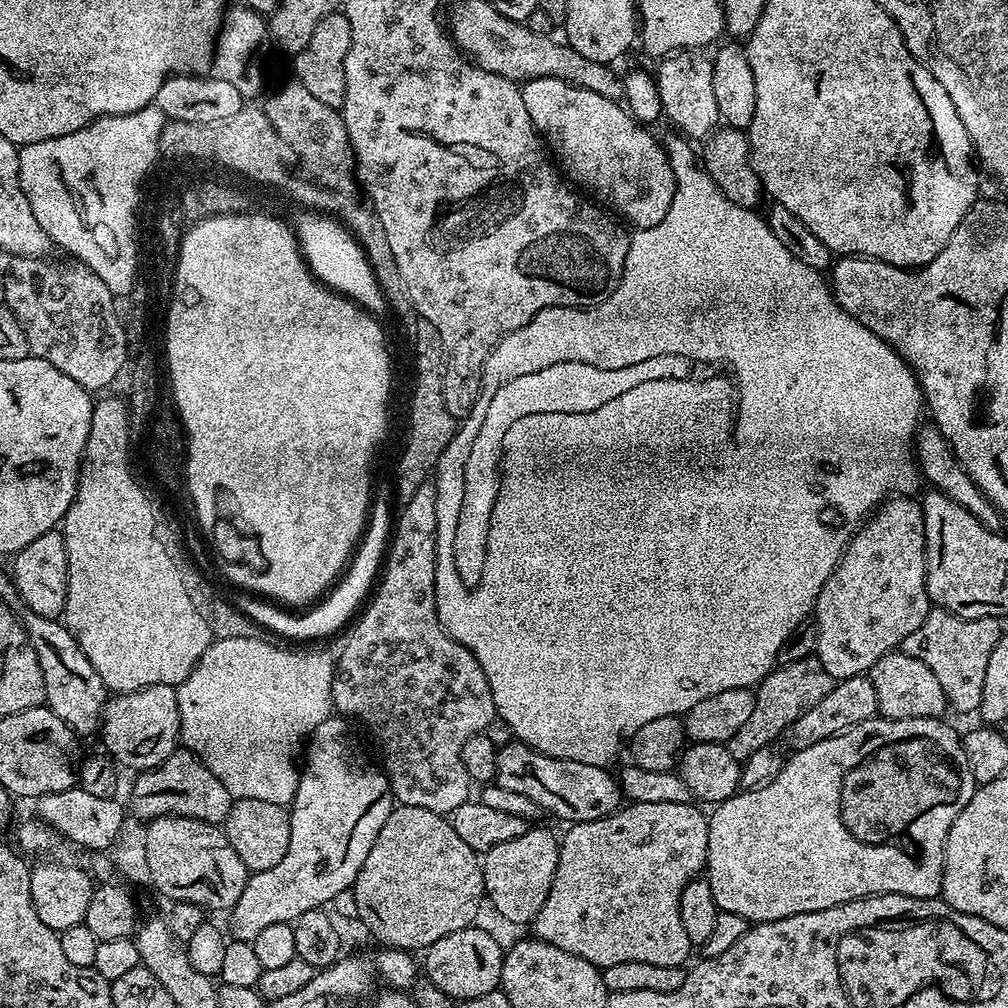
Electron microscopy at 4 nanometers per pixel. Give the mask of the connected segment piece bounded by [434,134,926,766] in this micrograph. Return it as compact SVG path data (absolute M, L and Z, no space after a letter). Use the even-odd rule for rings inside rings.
M671 134L671 135L672 135L672 136L668 136L668 137L666 137L666 138L665 138L665 137L663 137L663 140L662 140L662 143L663 143L663 146L664 146L664 152L665 152L665 153L666 153L666 155L668 155L668 161L669 161L669 162L670 162L670 166L671 166L671 167L672 167L672 169L673 169L673 170L674 170L674 178L675 178L675 179L676 179L676 189L675 189L675 190L674 190L674 198L673 198L673 199L672 199L672 201L671 201L671 202L670 202L670 210L666 210L666 218L662 218L662 222L658 222L658 226L650 226L650 227L649 227L649 228L637 228L637 229L635 229L635 231L633 231L633 232L632 232L632 233L631 233L631 235L629 235L629 237L628 237L628 253L627 253L627 254L626 254L626 262L625 262L625 263L624 263L624 269L623 269L623 270L622 270L622 274L621 274L621 278L620 278L620 285L618 285L618 286L617 286L617 287L616 287L616 289L615 289L615 290L614 290L614 294L610 294L610 296L609 296L609 297L606 297L606 299L605 299L605 300L604 300L604 301L602 301L602 303L601 303L601 304L595 304L595 305L593 305L593 307L592 307L592 308L549 308L549 309L547 309L547 312L546 312L546 314L541 314L541 315L539 315L539 316L536 316L536 317L535 317L535 318L534 318L534 319L532 319L532 320L531 320L531 321L530 321L530 322L526 322L526 326L525 326L525 327L522 327L522 328L519 328L519 329L518 329L518 330L514 330L514 331L513 331L513 332L511 332L511 333L510 333L510 334L506 334L506 335L505 335L505 336L503 336L503 338L502 338L502 339L501 339L501 340L500 340L500 341L498 341L498 343L496 343L496 349L495 349L495 350L494 350L494 351L492 351L492 352L491 352L491 354L489 354L489 355L488 355L488 361L487 361L487 362L486 362L486 366L485 366L485 367L484 367L484 381L482 381L482 383L481 383L481 384L480 384L480 395L479 395L479 396L477 396L477 397L476 397L476 405L475 405L475 406L474 406L474 410L470 410L470 414L469 414L469 415L468 415L468 416L467 416L467 418L466 418L466 419L464 419L464 420L463 420L463 421L462 421L462 423L461 423L461 424L460 424L460 425L459 425L459 427L457 427L457 429L456 429L456 435L455 435L455 436L453 436L453 437L452 437L452 441L451 441L451 442L450 442L450 443L448 443L448 445L447 445L447 446L445 446L445 447L444 447L444 453L443 453L443 454L442 454L442 455L440 455L440 460L439 460L439 462L437 462L437 464L436 464L436 467L435 467L435 469L434 469L434 472L435 472L435 476L436 476L436 475L437 475L437 476L436 476L436 481L434 481L434 487L435 487L435 489L436 489L436 613L437 613L437 614L438 614L438 618L439 618L439 619L440 619L440 624L441 624L441 626L443 626L443 628L444 628L444 629L446 629L446 630L447 630L447 631L448 631L448 635L449 635L449 636L452 636L452 637L454 637L454 638L455 638L455 640L457 640L457 641L458 641L458 643L460 643L460 644L461 644L461 645L462 645L462 646L466 646L466 647L467 647L467 648L469 648L469 650L471 650L471 652L472 652L472 653L473 653L473 654L474 654L474 658L478 658L478 662L479 662L479 663L480 663L480 665L481 665L481 666L482 666L482 670L483 670L483 671L484 671L484 673L485 673L485 674L486 674L486 682L490 682L490 694L491 694L491 695L492 695L492 697L493 697L493 698L494 698L494 706L495 706L495 707L496 707L496 714L497 714L497 717L500 717L500 718L502 718L502 719L505 719L505 720L506 720L506 722L510 722L510 726L511 726L511 728L512 728L512 730L513 730L513 734L514 734L514 736L515 736L515 739L517 739L517 740L519 740L519 741L520 741L520 743L522 743L522 744L529 744L529 745L530 745L530 747L531 747L531 748L536 748L536 749L537 749L537 750L539 750L539 752L541 752L541 753L542 753L542 754L546 754L546 755L547 755L547 756L553 756L553 757L554 757L554 758L562 758L562 759L563 759L563 760L573 760L573 761L574 761L574 762L586 762L586 763L587 763L587 764L599 764L599 765L601 765L601 766L604 766L604 765L607 765L607 764L608 764L608 763L609 763L609 762L608 762L608 761L607 761L607 760L612 760L612 759L614 759L614 758L615 758L615 756L616 756L616 755L618 755L618 754L619 754L619 752L620 752L620 748L621 748L621 752L622 752L622 749L623 749L623 748L624 748L624 747L625 747L625 745L627 745L627 743L628 743L628 741L629 741L629 740L631 740L631 738L632 738L632 736L633 736L633 735L634 735L634 734L638 734L638 730L642 730L642 726L646 726L646 722L654 722L654 718L655 718L655 717L656 717L656 715L657 715L657 714L686 714L686 713L687 713L687 712L688 712L688 711L690 711L690 709L691 709L691 708L693 708L693 707L694 707L694 706L698 706L698 702L702 702L702 698L710 698L710 694L722 694L722 690L734 690L734 689L735 689L735 688L751 688L751 689L755 689L755 688L756 688L756 687L757 687L757 685L759 685L759 683L760 683L760 681L761 681L761 680L763 680L763 679L764 679L764 677L765 677L765 676L767 676L767 675L768 675L768 673L769 673L769 672L771 672L771 671L772 671L772 669L773 669L773 668L775 668L775 667L777 667L777 664L778 664L778 661L779 661L779 659L780 659L780 651L781 651L781 650L782 650L782 642L786 642L786 638L790 638L790 634L794 634L794 630L795 630L795 629L796 629L796 627L797 627L797 626L799 626L799 624L802 624L802 623L805 623L805 621L807 621L807 620L808 620L808 619L809 619L809 617L811 617L811 616L812 616L812 615L813 615L813 612L814 612L814 609L815 609L815 607L816 607L816 599L817 599L817 598L818 598L818 594L819 594L819 593L820 593L820 591L821 591L821 590L822 590L822 586L823 586L823 585L824 585L824 583L825 583L825 582L826 582L826 578L830 578L830 574L831 574L831 573L832 573L832 571L833 571L833 570L834 570L834 566L838 566L838 562L839 562L839 561L840 561L840 559L841 559L841 558L842 558L842 554L843 554L843 553L844 553L844 551L845 551L845 550L846 550L846 546L847 546L847 545L848 545L848 544L849 544L849 542L851 542L851 540L852 540L852 538L853 538L853 536L855 536L855 534L856 534L856 532L857 532L857 531L858 531L858 529L860 529L860 525L861 525L861 524L863 524L863 523L864 523L864 521L865 521L865 520L867 520L867 519L868 519L868 517L869 517L869 516L871 516L871 515L872 515L872 513L873 513L873 511L874 511L874 510L875 510L875 509L877 509L877 508L879 508L879 507L880 507L880 505L881 505L881 504L883 504L883 503L884 503L884 501L885 501L885 500L887 500L887 499L889 499L889 498L891 498L891 497L893 497L893 496L895 496L895 495L897 495L897 494L899 494L899 495L902 495L902 496L907 496L907 497L911 497L911 496L912 496L912 495L913 495L913 494L916 494L916 491L918 491L918 492L917 492L917 493L919 493L919 492L920 492L920 491L921 491L921 488L920 488L920 482L921 482L921 484L922 484L922 476L921 476L921 473L920 473L920 472L919 472L919 471L918 471L918 468L917 468L917 465L916 465L916 464L915 464L915 463L914 463L914 449L913 449L913 440L914 440L914 438L915 438L915 436L916 436L916 430L917 430L917 428L918 428L918 427L920 427L920 425L921 425L921 423L922 423L922 416L920 416L920 411L921 411L921 412L922 412L922 413L923 413L923 412L924 412L924 411L925 411L925 408L926 408L926 405L925 405L925 403L924 403L924 393L923 393L923 392L921 392L921 391L920 391L920 383L919 383L919 382L918 382L918 381L916 381L916 376L915 376L915 375L914 375L914 374L913 374L913 373L912 373L912 367L911 367L911 366L910 366L910 365L908 365L908 364L907 364L907 362L905 362L905 360L904 360L904 359L903 359L903 358L902 358L902 357L901 357L901 356L899 356L899 355L898 355L898 353L897 353L897 352L895 352L895 351L894 351L894 350L893 350L893 349L892 349L892 348L891 348L891 347L890 347L890 345L889 345L889 344L887 344L887 342L885 342L885 340L883 340L883 339L882 339L882 338L878 338L878 334L874 334L874 333L873 333L873 332L871 332L871 331L870 331L870 330L866 330L866 326L862 326L862 322L858 322L858 321L857 321L857 320L856 320L856 319L855 319L855 318L853 318L853 316L852 316L852 315L850 315L850 313L849 313L849 312L846 312L846 311L844 311L844 309L843 309L843 308L841 308L841 307L840 307L840 305L839 305L839 304L837 304L837 303L836 303L836 297L835 297L835 295L834 295L834 293L833 293L833 291L832 291L832 289L831 289L831 287L830 287L830 284L829 284L829 281L828 281L828 280L827 280L827 279L825 279L825 277L824 277L824 276L823 276L823 275L821 275L821 273L818 273L818 272L816 272L816 271L815 271L815 270L813 270L813 269L812 269L812 268L811 268L811 267L810 267L810 266L806 266L806 262L802 262L802 261L801 261L801 260L800 260L800 259L798 259L798 258L797 258L797 256L795 256L795 255L794 255L794 254L790 254L790 250L786 250L786 246L782 246L782 242L778 242L778 238L774 238L774 230L770 230L770 226L769 226L769 225L768 225L768 221L767 221L767 219L765 219L765 217L764 217L764 216L763 216L763 215L760 215L760 216L755 216L755 215L756 215L756 214L757 214L757 213L756 213L756 212L755 212L755 211L753 211L753 209L751 209L751 208L743 208L743 207L742 207L742 206L738 206L738 205L737 205L737 204L735 204L735 203L734 203L734 202L730 202L730 198L726 198L726 194L722 194L722 193L721 193L721 192L720 192L720 187L718 187L718 186L717 186L717 184L716 184L716 183L715 183L715 182L714 182L714 178L710 178L710 174L709 174L709 173L708 173L708 171L707 171L707 170L705 170L705 168L703 168L703 166L701 166L701 164L702 164L702 160L701 160L701 157L700 157L700 156L699 156L699 155L698 155L698 152L697 152L697 149L696 149L696 152L695 152L695 150L694 150L694 149L692 149L692 148L695 148L695 147L694 147L694 144L693 144L693 141L691 141L691 140L689 140L689 139L687 139L687 138L685 138L685 137L684 137L684 136L683 136L683 135L680 135L680 134ZM634 354L640 354L640 355L641 355L641 356L644 356L644 358L646 358L646 356L674 356L674 358L682 358L682 360L687 360L687 359L688 359L688 358L689 358L689 357L693 357L693 358L698 358L698 362L699 362L699 365L700 365L700 362L701 362L701 364L702 364L702 365L703 365L703 368L702 368L702 370L701 370L701 372L699 372L699 370L693 370L693 371L692 371L692 372L691 372L691 373L689 373L689 374L688 374L688 375L687 375L687 376L685 376L685 377L682 377L682 378L680 378L680 380L678 380L678 383L675 383L675 382L654 382L654 381L652 381L652 376L654 376L654 372L650 372L650 374L648 374L648 370L636 370L636 374L632 374L632 378L628 378L628 376L620 376L620 374L626 374L626 372L610 372L610 370L618 370L618 368L620 368L620 367L623 367L623 366L626 366L626 365L628 365L628 364L629 364L629 362L630 362L630 360L631 360L631 359L632 359L632 356L633 356L633 355L634 355ZM592 402L594 402L594 406L600 406L600 416L594 416L594 420L592 420L592 424L575 424L575 423L574 423L574 422L582 422L582 420L580 420L580 418L584 418L584 414L592 414ZM544 418L558 418L558 420L566 420L566 422L570 422L570 423L568 423L568 424L544 424ZM492 488L500 488L500 489L498 489L498 490L497 490L497 492L496 492L496 501L494 501L494 502L493 502L493 504L492 504Z

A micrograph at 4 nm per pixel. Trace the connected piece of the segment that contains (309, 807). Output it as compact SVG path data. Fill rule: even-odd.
M330 715L313 730L307 741L302 756L302 771L290 805L290 846L286 846L286 854L278 866L249 875L242 898L238 898L236 905L230 909L231 939L250 942L259 931L274 922L287 924L306 914L306 910L323 909L328 906L324 904L343 892L345 895L355 884L358 870L362 870L362 862L366 862L366 854L370 854L370 846L374 846L374 838L378 838L378 830L382 830L382 826L386 826L386 818L390 818L394 801L387 775L377 765L364 764L363 754L356 749L348 733L348 724L345 717Z

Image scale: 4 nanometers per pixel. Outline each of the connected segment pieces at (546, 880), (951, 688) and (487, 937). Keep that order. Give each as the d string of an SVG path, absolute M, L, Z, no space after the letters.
M529 826L526 834L519 838L510 838L510 842L498 842L488 852L483 853L482 867L484 870L484 895L487 903L492 903L492 908L504 920L512 924L531 925L532 919L542 910L542 902L550 894L550 882L554 882L554 870L558 866L558 850L560 841L557 833L552 833L548 828Z
M933 607L922 626L905 638L902 651L930 666L934 678L942 685L942 694L946 694L949 709L975 713L982 702L982 682L986 682L990 650L994 650L1002 635L1000 624L995 616L962 618L945 608Z
M476 927L454 930L454 934L438 938L438 942L431 944L423 953L424 960L422 956L423 975L453 1001L478 998L500 988L505 949L500 948L499 942L486 929Z

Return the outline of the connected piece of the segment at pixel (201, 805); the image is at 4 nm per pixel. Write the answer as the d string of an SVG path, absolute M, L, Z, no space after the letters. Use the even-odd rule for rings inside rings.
M183 746L177 747L176 752L170 754L170 758L166 758L166 762L143 769L137 776L140 777L132 784L130 812L141 822L159 816L181 816L220 826L228 817L234 803L226 786L222 786L222 782L218 782L218 778L210 774L208 767Z

